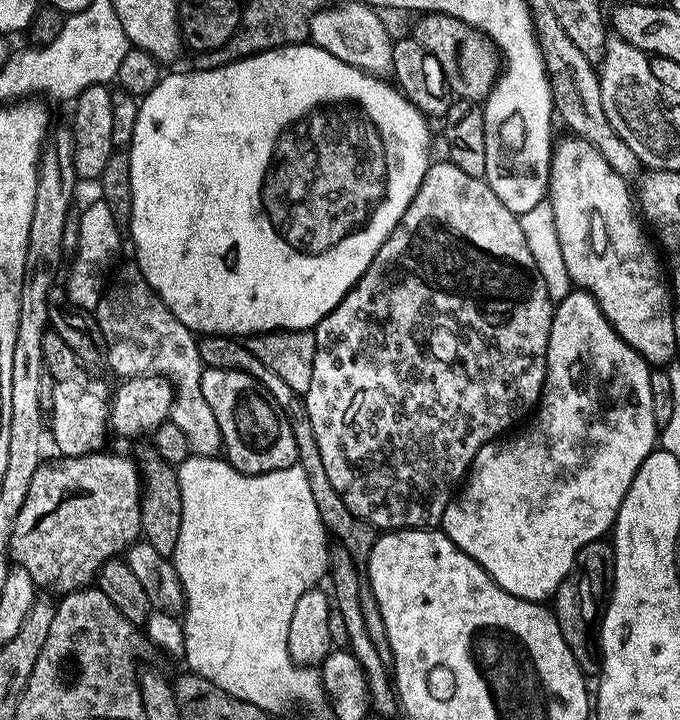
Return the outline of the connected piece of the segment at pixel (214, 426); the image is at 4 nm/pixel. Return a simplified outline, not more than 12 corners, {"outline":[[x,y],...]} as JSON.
{"outline":[[131,270],[94,310],[117,377],[174,389],[197,456],[224,439],[202,398],[198,340]]}

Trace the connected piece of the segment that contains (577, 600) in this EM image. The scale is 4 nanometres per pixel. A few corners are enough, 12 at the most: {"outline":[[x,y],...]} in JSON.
{"outline":[[612,545],[582,546],[554,615],[585,674],[612,587]]}

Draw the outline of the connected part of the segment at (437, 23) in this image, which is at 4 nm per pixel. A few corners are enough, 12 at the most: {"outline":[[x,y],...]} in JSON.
{"outline":[[441,12],[410,34],[453,97],[487,100],[502,71],[489,36]]}

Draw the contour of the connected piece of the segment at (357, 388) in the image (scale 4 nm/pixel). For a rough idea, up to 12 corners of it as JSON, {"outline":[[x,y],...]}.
{"outline":[[433,162],[316,334],[330,486],[435,529],[539,405],[519,215]]}

